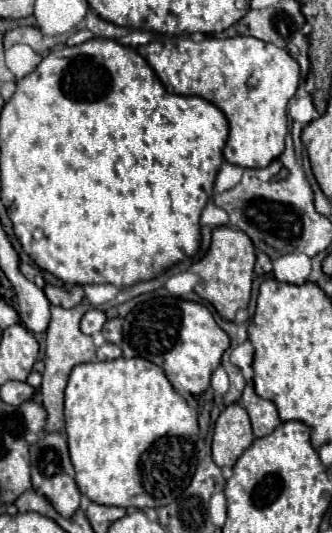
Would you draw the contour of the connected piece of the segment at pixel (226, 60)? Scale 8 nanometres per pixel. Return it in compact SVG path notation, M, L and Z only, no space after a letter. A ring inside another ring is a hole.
M161 37L157 41L151 41L149 45L139 47L137 51L141 57L147 59L147 63L153 67L169 93L203 97L225 113L229 121L229 139L223 149L223 157L227 163L261 169L283 153L287 135L287 103L299 87L299 63L285 49L279 49L273 43L265 43L257 37L205 37L201 41Z

